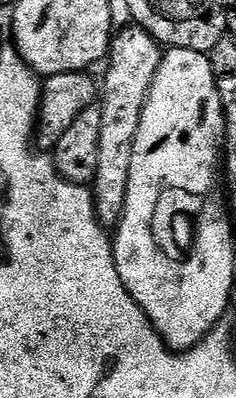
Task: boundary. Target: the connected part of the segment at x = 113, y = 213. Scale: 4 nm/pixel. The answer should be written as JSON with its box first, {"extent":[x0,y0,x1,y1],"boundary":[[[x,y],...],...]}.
{"extent":[90,27,161,231],"boundary":[[[124,27],[113,36],[112,48],[106,58],[108,69],[102,78],[102,92],[98,97],[98,104],[102,111],[102,132],[98,138],[98,175],[90,188],[92,202],[96,205],[96,217],[108,231],[115,230],[124,217],[126,195],[130,183],[130,159],[134,155],[134,139],[138,135],[138,123],[142,123],[142,111],[148,101],[148,93],[158,75],[161,56],[160,42],[155,41],[145,29]]]}

